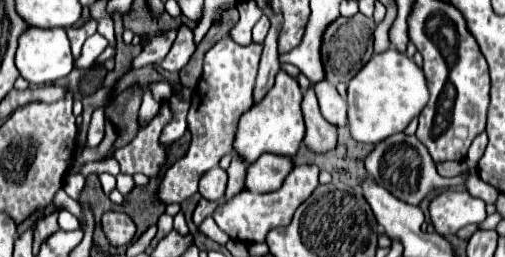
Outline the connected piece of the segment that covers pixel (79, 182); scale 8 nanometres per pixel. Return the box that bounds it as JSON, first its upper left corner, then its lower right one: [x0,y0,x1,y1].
[65,175,85,201]

